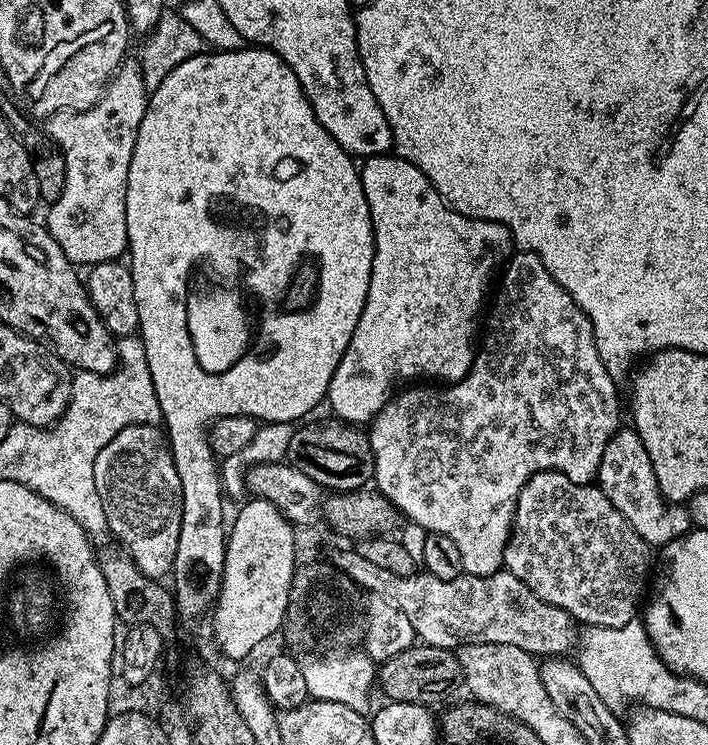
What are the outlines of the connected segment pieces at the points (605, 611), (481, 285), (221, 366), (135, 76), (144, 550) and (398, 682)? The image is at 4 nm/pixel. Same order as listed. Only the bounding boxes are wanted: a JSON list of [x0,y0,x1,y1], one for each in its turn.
[[504,471,652,629],[326,156,514,426],[188,288,254,374],[46,58,150,266],[94,424,182,581],[378,643,464,706]]

